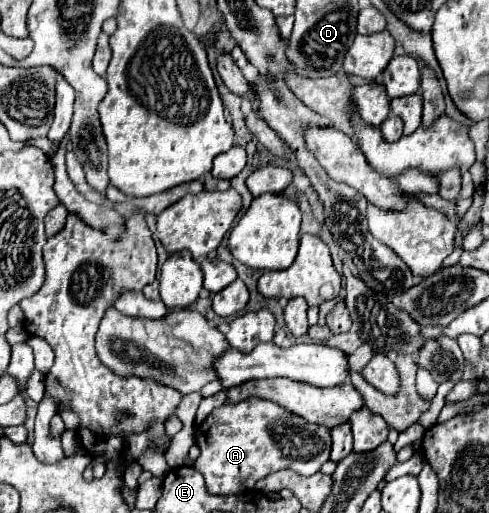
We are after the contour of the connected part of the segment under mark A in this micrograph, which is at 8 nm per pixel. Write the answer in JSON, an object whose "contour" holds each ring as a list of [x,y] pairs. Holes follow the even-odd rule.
{"contour":[[[249,397],[245,401],[225,403],[211,411],[207,423],[199,425],[195,443],[201,447],[201,455],[195,461],[195,469],[203,473],[207,491],[211,495],[235,495],[253,489],[253,485],[269,473],[281,469],[293,469],[299,475],[313,475],[329,459],[331,433],[327,427],[305,427],[299,415],[289,413],[279,403]],[[207,435],[207,437],[205,437]]]}

